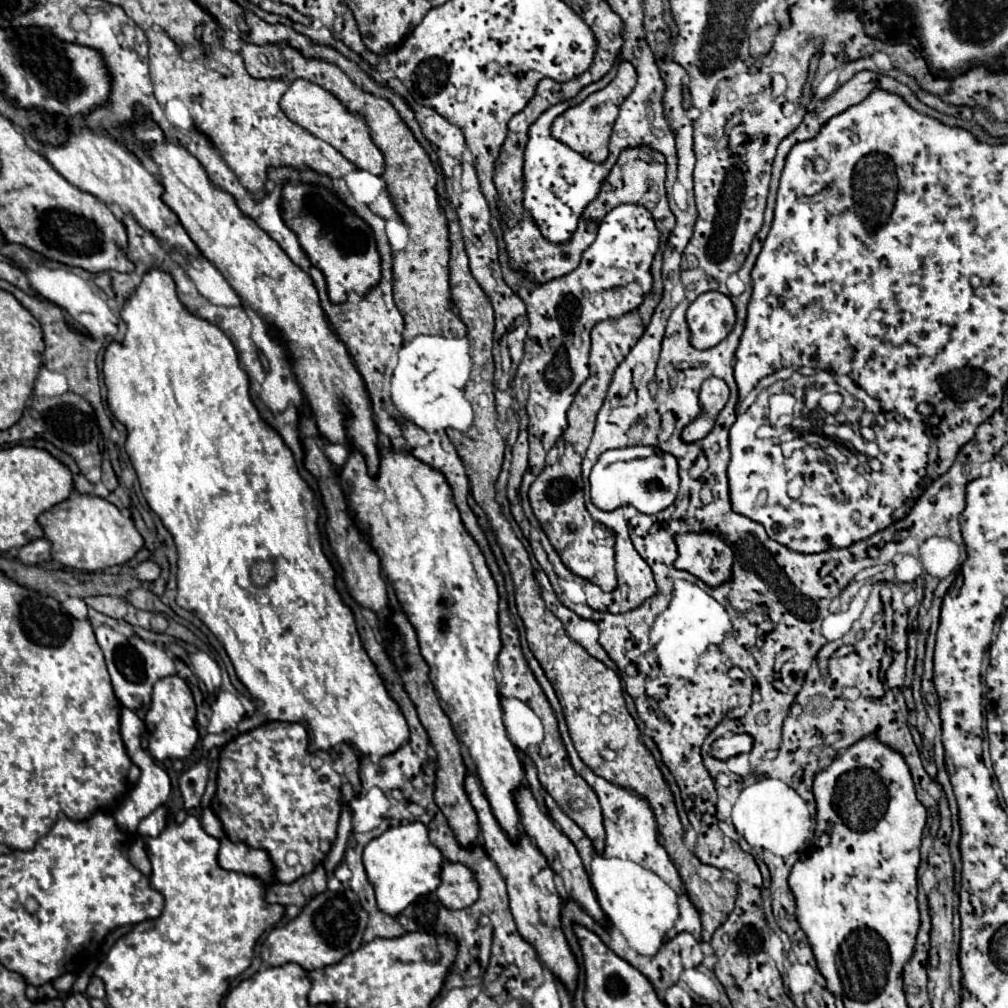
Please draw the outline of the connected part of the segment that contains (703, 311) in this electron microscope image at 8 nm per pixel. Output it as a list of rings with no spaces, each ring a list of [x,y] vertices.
[[[702,293],[686,311],[688,327],[692,331],[692,345],[696,349],[710,349],[718,345],[736,323],[736,311],[724,293]]]

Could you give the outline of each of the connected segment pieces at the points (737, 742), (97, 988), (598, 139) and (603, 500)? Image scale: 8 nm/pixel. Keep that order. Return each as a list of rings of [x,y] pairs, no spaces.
[[[724,735],[712,743],[710,755],[724,761],[728,757],[748,753],[750,749],[752,749],[752,737],[750,735]]]
[[[94,977],[86,989],[86,997],[98,997],[98,999],[104,999],[106,997],[106,991],[104,991],[104,983],[102,979]]]
[[[590,95],[584,103],[568,109],[566,113],[562,113],[554,119],[551,135],[556,137],[558,141],[566,143],[568,147],[572,147],[574,151],[578,151],[580,155],[584,155],[586,159],[590,159],[594,163],[602,163],[608,157],[608,141],[610,141],[614,121],[616,119],[612,119],[610,101],[596,101]]]
[[[622,447],[610,449],[600,455],[590,473],[592,503],[602,511],[614,511],[624,505],[636,507],[640,513],[652,515],[670,507],[678,493],[678,463],[670,453],[658,447]]]

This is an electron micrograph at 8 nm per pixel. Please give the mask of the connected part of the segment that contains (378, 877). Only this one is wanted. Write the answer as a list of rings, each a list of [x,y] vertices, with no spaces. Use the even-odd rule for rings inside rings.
[[[420,821],[390,827],[364,847],[364,867],[374,887],[378,909],[392,917],[400,915],[414,899],[432,893],[440,885],[440,865],[442,853],[430,843],[428,829]]]

